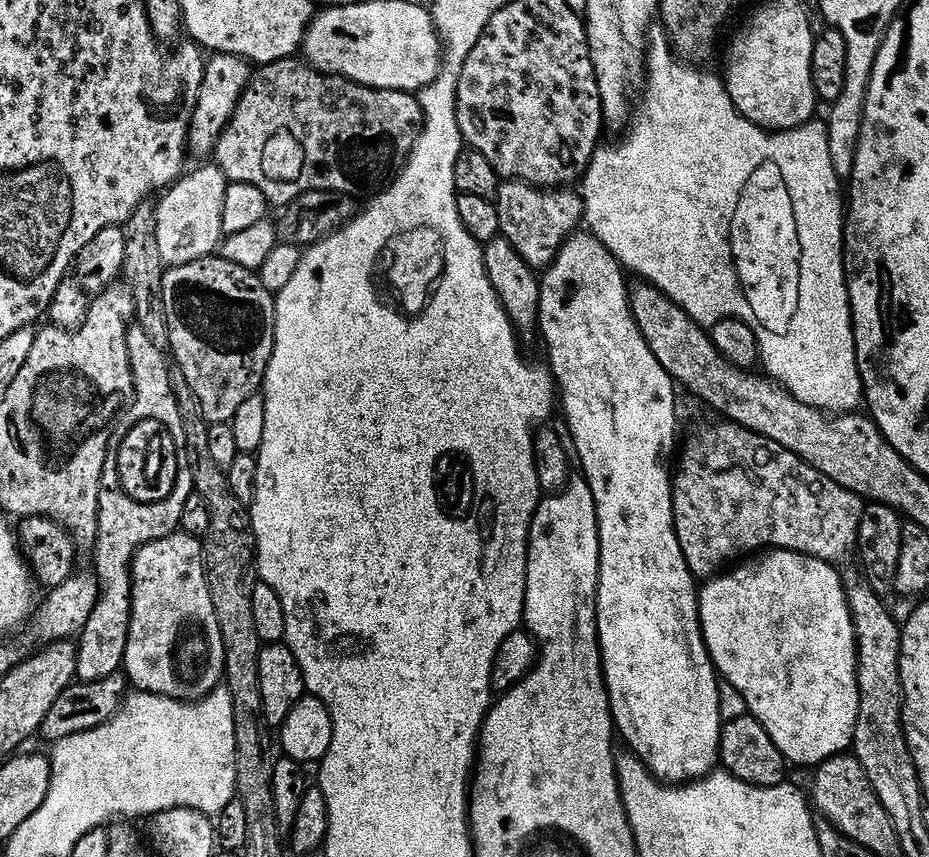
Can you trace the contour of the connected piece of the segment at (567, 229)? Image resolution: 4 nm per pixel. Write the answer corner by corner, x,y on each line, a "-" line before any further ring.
508,178
499,185
494,197
496,213
500,215
500,232
503,239
509,240
514,250
518,250
520,257
534,270
539,269
539,264
547,266
555,260
556,253
564,241
577,231
576,223
581,223
584,210
584,202
579,195
559,196
556,192
539,192
536,188
539,187
519,178

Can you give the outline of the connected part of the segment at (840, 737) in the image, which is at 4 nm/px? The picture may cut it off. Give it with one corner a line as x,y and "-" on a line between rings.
772,550
769,551
769,556
764,556
761,560
756,560
753,564
744,564
741,568
736,568
733,572
728,572
725,576
716,574
707,581
708,584
704,589
699,589
698,592
698,619
700,621
700,631
704,637
704,647
708,649
708,659
712,661
712,667
716,669
717,673
722,677
723,683
733,688
736,692
741,692
744,695
744,704
747,711
753,716
762,727
766,730
766,734
770,734
770,738
774,742
774,746
778,746
778,750
784,756
785,761
791,762
792,760
796,764
812,764
812,766
819,766
823,764
825,760
829,760
834,756
847,753
849,749
853,747
854,737
856,735
856,724
860,720
860,691
858,690
858,674
856,673
856,661
858,659
858,649
856,647
856,628
852,624
852,610
850,607
850,601
844,590
843,582
840,579
840,573
833,565
825,562
825,560
819,560
813,556
806,556
802,552
793,552
791,550

